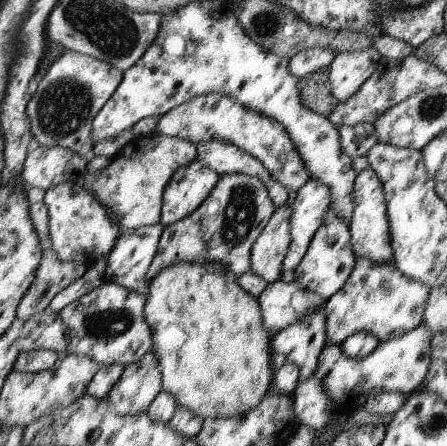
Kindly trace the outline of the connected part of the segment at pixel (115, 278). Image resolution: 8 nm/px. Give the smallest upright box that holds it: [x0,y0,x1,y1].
[104,223,163,291]

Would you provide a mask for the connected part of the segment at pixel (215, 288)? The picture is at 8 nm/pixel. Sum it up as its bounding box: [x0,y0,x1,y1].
[146,263,272,421]

